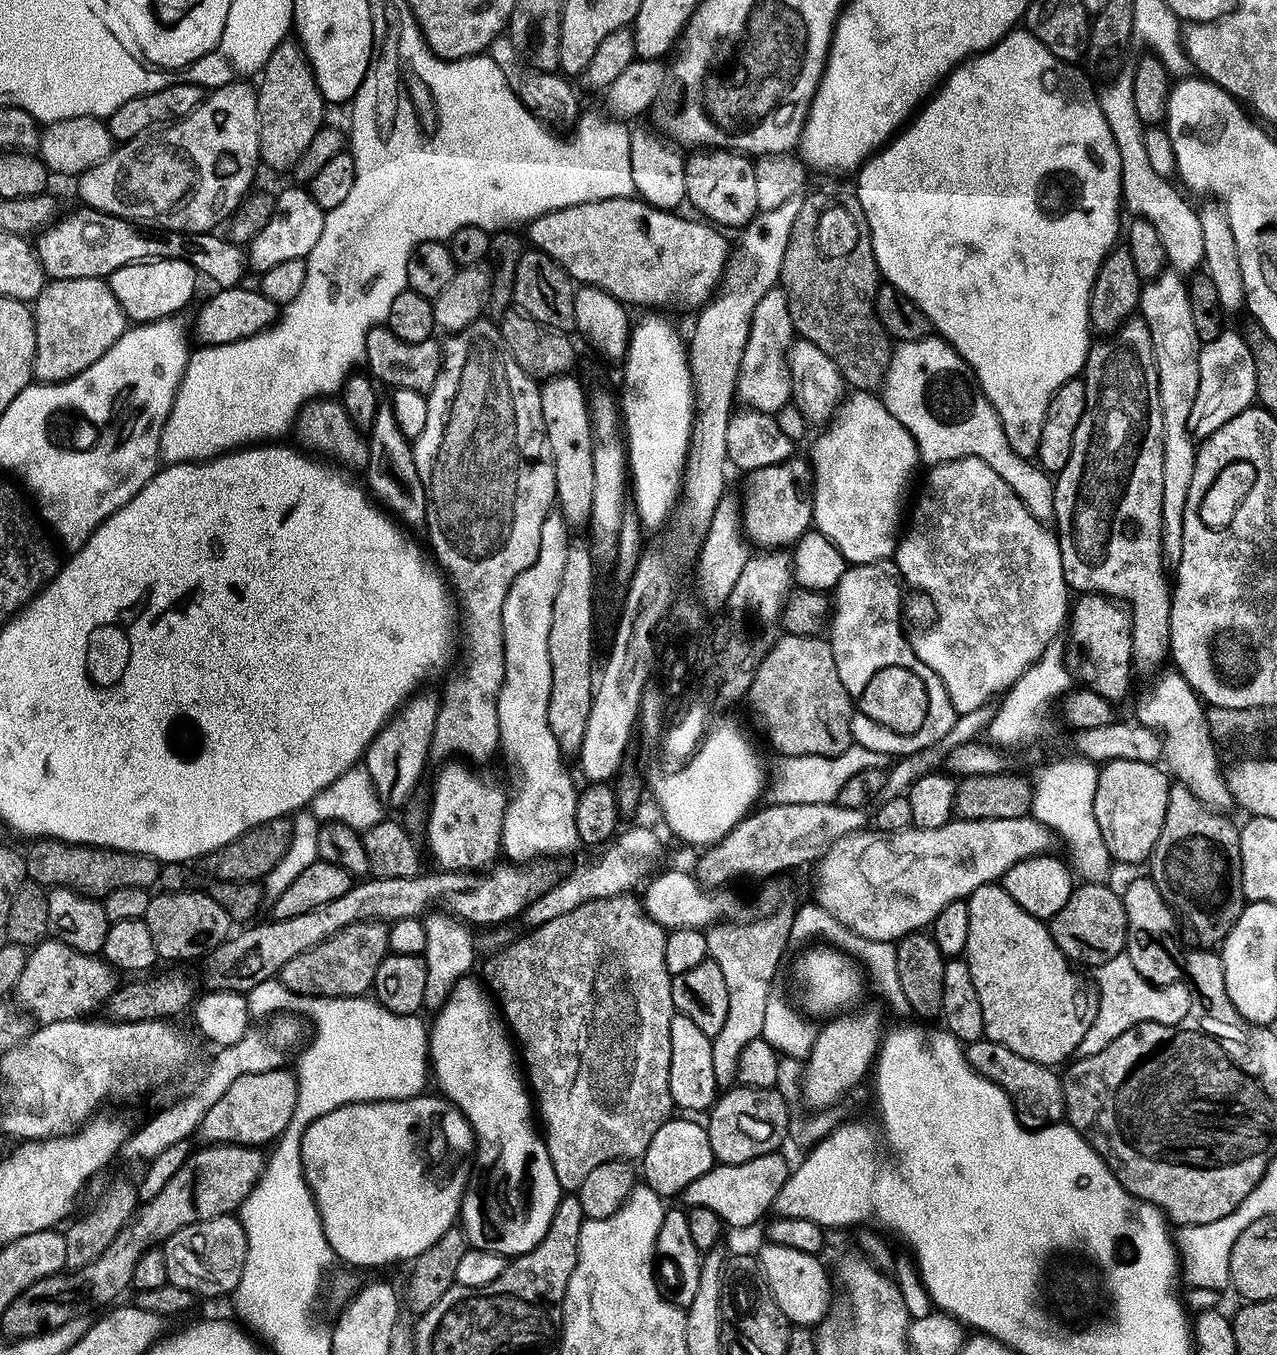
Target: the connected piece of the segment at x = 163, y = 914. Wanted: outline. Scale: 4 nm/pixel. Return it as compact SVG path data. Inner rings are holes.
M191 890L183 892L157 891L150 898L150 906L146 906L144 921L150 930L150 935L154 937L154 950L161 961L196 960L199 956L207 957L234 932L234 922L230 918L230 914L226 914L226 910L222 910L222 906L218 906L218 902L214 902L214 898L210 898L207 891L204 890L200 890L200 892L191 892Z

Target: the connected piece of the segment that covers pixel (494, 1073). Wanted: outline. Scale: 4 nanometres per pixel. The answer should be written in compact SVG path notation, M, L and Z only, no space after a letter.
M472 974L463 976L454 986L454 990L450 990L448 1001L435 1013L433 1020L436 1021L430 1024L428 1034L430 1072L434 1080L436 1076L436 1084L441 1088L439 1091L443 1099L449 1100L468 1119L472 1127L474 1163L468 1177L464 1200L460 1203L459 1214L468 1243L478 1250L515 1258L534 1250L534 1246L542 1242L546 1230L550 1230L554 1210L558 1210L562 1189L558 1186L554 1162L550 1162L544 1137L538 1128L536 1133L536 1128L532 1125L534 1104L518 1063L517 1049L506 1031L505 1021L489 989L481 981L480 985L474 977Z

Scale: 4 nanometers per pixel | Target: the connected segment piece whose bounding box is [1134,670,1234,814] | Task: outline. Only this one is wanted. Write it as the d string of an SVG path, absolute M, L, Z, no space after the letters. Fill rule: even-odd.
M1175 670L1164 672L1149 688L1148 693L1136 704L1135 719L1163 737L1163 755L1168 760L1167 767L1179 783L1190 790L1207 808L1215 808L1224 814L1233 807L1231 789L1225 771L1216 765L1214 733L1209 728L1208 712L1194 689Z

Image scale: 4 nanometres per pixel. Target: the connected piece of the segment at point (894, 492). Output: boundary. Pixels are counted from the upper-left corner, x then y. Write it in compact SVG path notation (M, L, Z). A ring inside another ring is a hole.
M853 391L812 444L812 518L815 531L826 534L849 565L878 564L895 553L896 527L900 524L900 499L918 465L916 443L911 434L886 410L883 399L870 392Z

